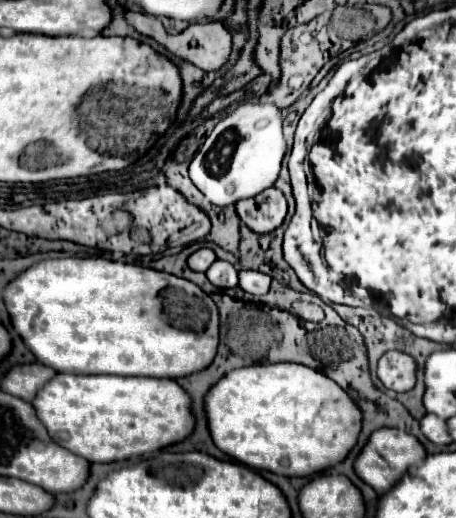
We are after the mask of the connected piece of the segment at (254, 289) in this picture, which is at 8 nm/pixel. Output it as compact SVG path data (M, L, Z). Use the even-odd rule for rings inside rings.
M240 271L240 287L252 295L266 295L270 291L270 275L258 271Z

